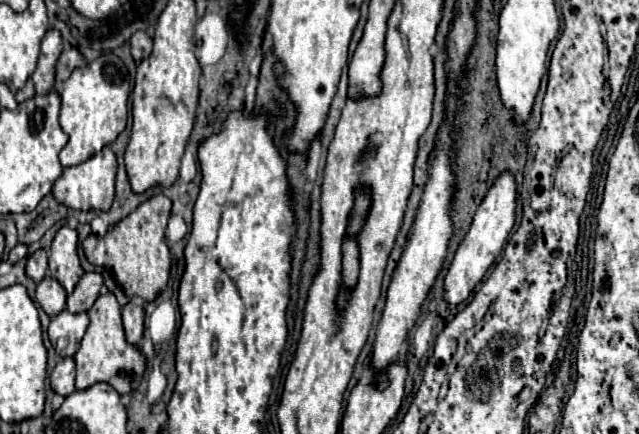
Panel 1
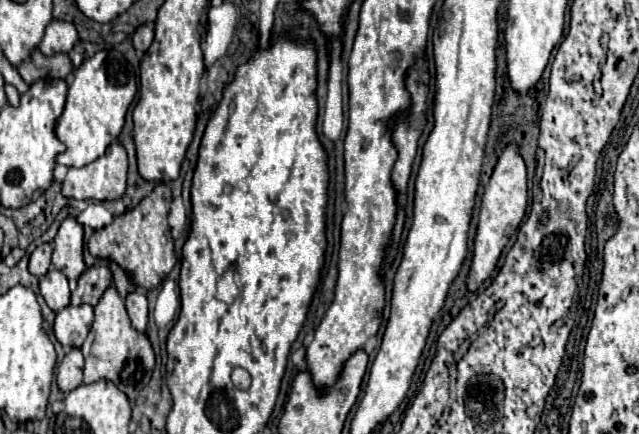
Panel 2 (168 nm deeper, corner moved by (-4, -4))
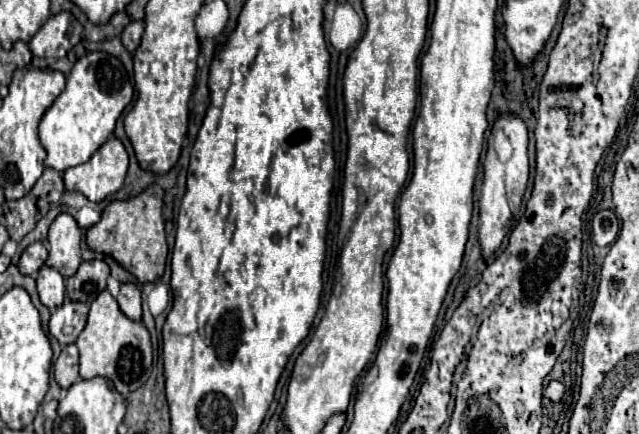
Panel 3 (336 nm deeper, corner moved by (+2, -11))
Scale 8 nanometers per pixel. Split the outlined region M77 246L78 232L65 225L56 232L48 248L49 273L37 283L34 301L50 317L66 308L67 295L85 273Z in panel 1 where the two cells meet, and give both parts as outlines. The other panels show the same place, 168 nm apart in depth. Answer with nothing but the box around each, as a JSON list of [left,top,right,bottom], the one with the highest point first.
[[48,225,85,295],[34,274,67,317]]

